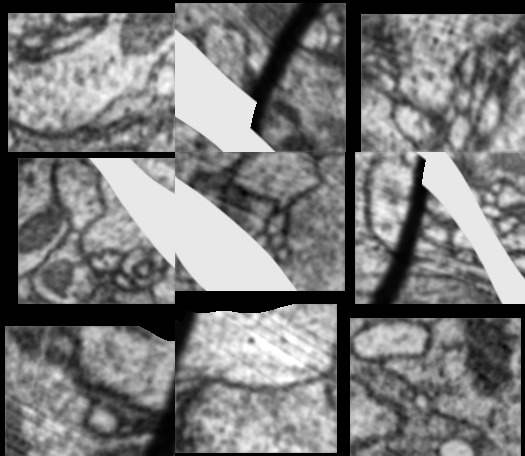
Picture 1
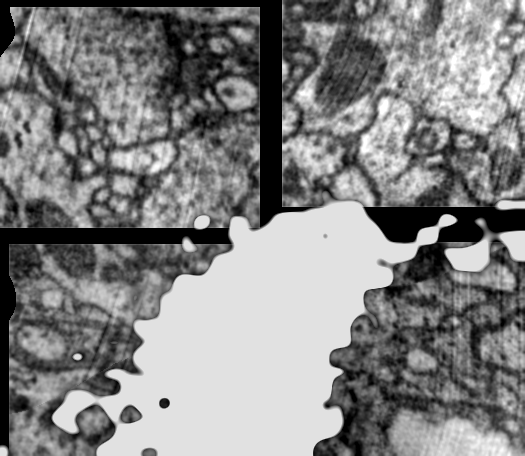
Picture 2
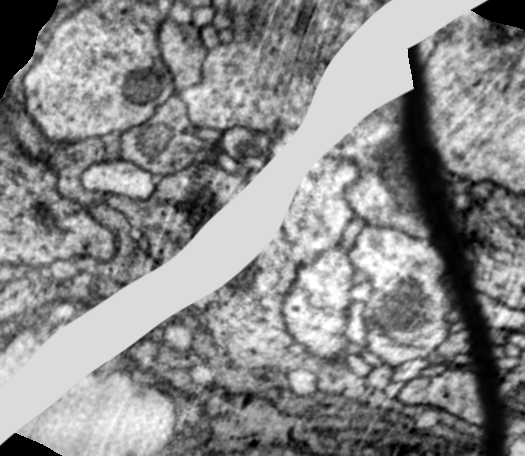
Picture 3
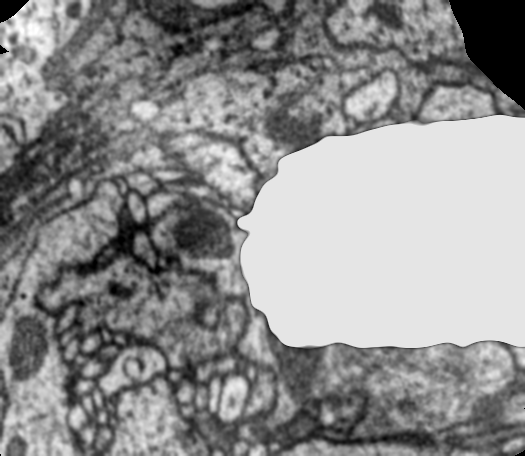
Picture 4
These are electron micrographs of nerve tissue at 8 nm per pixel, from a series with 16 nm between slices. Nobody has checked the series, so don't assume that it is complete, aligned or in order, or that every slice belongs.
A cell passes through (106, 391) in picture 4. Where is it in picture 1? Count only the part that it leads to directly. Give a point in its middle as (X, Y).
(411, 122)

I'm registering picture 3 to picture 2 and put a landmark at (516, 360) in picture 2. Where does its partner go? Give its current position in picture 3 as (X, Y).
(76, 243)

